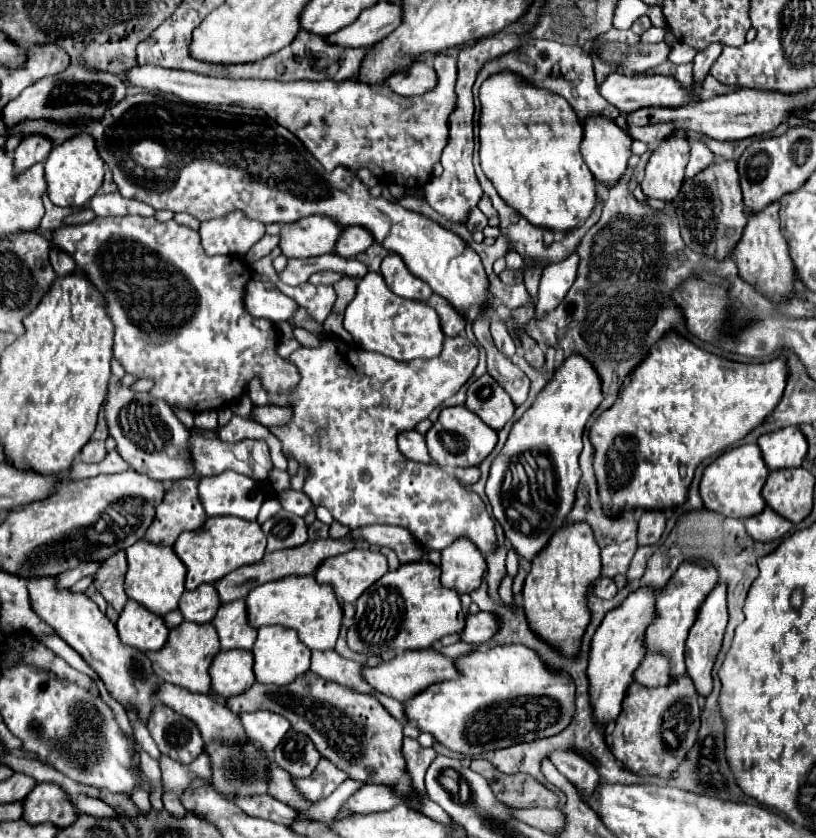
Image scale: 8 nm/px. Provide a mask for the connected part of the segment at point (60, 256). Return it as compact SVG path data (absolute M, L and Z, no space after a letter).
M50 249L50 263L52 263L56 275L60 275L60 277L72 275L76 269L74 259L70 255L66 255L64 251L58 251L58 249Z

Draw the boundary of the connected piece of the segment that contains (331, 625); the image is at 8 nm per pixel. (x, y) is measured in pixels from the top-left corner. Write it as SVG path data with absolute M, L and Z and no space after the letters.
M290 575L286 579L278 579L278 581L264 583L262 587L254 587L254 591L250 591L250 595L246 597L246 605L248 605L248 619L256 629L262 625L284 625L296 629L298 637L308 649L324 651L324 649L334 649L336 645L340 625L342 625L342 607L334 595L334 589L330 585L320 585L314 579L314 575Z

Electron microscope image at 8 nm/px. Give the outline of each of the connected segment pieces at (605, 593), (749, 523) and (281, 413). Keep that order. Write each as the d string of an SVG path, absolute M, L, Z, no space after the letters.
M598 579L596 587L592 589L592 593L600 599L612 599L616 595L616 591L618 591L618 587L612 579Z
M766 507L760 515L748 517L744 523L746 523L748 535L754 541L762 541L762 543L780 539L792 529L792 523L788 519L784 519L782 515L774 513L770 507Z
M264 405L264 407L254 407L250 417L264 425L264 427L272 427L272 425L286 425L292 417L292 409L290 407L276 407L276 405Z

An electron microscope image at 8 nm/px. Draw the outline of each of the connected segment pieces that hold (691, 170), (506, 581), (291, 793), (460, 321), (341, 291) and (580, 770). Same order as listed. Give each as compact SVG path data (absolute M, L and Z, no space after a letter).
M692 141L690 143L690 163L686 167L686 177L694 177L700 171L704 171L706 167L710 167L714 163L714 155L712 151L706 147L704 141Z
M506 575L500 584L500 588L498 589L500 598L506 605L513 605L515 603L512 586L513 579L509 575Z
M270 763L270 791L272 797L276 797L278 801L294 807L294 809L308 809L312 803L302 803L302 799L298 799L298 793L294 791L292 785L292 777L290 773L282 771L280 767L276 767L274 763Z
M432 295L428 299L428 305L436 309L438 317L440 317L440 325L442 325L442 331L444 335L448 337L456 337L462 333L462 329L466 327L466 317L458 311L454 311L454 307L444 299L444 297L438 297L438 295Z
M344 277L344 279L342 279L338 285L334 285L334 287L336 287L336 295L338 295L338 299L336 299L336 303L334 303L332 313L342 315L344 309L348 307L348 303L354 299L354 293L356 293L356 281L350 279L350 277Z
M552 751L548 759L574 787L586 787L586 791L590 791L600 779L596 767L574 751Z

